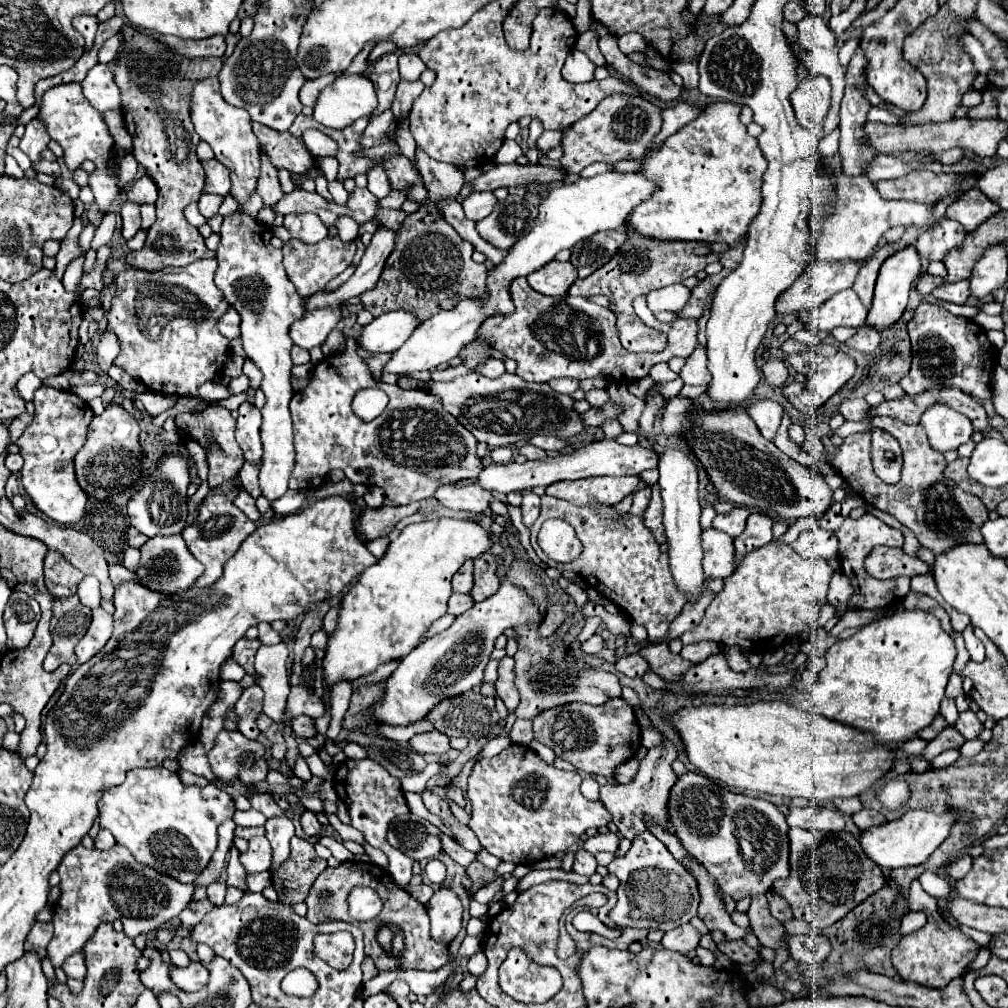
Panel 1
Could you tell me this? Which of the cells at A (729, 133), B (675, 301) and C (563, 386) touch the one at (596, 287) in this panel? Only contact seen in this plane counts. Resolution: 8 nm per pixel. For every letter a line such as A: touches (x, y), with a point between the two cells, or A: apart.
A: touches (658, 239)
B: touches (663, 287)
C: apart

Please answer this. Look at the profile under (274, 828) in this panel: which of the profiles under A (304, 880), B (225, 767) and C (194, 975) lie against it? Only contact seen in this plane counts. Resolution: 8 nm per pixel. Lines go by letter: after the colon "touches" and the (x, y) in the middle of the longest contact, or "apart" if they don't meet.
A: touches (287, 856)
B: apart
C: apart

